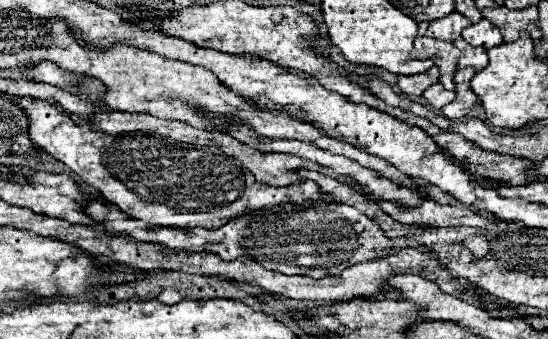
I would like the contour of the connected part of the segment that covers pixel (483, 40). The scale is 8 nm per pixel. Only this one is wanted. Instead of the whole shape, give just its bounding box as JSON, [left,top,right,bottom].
[463,20,503,48]

